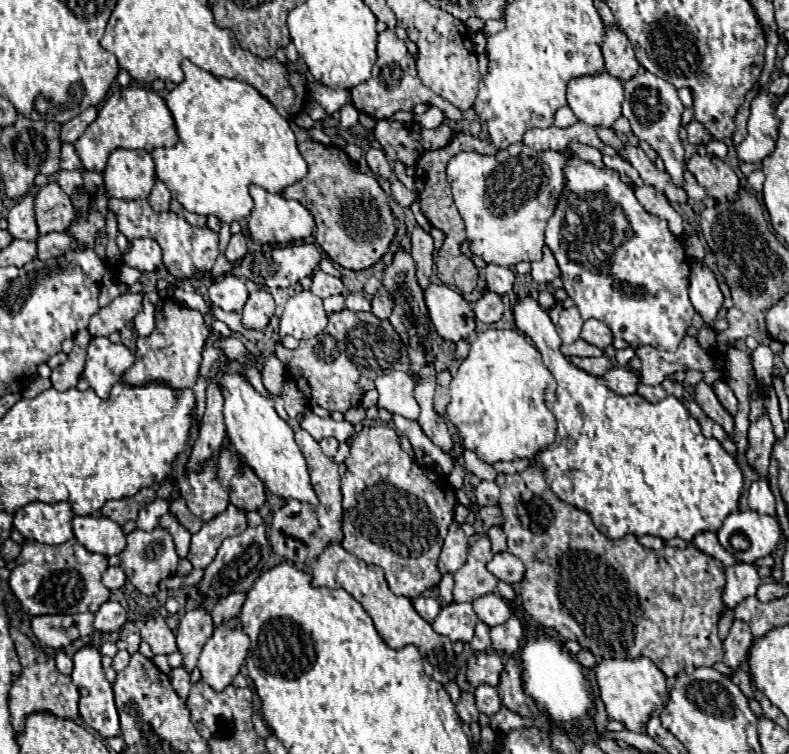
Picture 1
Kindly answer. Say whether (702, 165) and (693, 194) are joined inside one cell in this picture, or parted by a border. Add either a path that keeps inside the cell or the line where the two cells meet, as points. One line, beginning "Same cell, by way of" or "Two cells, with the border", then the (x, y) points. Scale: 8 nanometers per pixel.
Two cells, with the border (685, 169), (692, 172), (698, 184), (706, 190), (707, 195)

